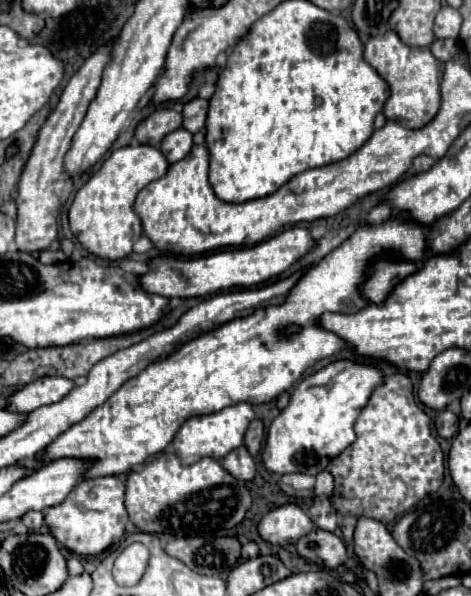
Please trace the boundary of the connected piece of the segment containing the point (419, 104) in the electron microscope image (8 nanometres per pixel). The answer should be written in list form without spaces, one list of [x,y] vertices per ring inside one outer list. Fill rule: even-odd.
[[[396,32],[372,36],[364,46],[364,60],[388,82],[390,98],[384,104],[384,116],[404,128],[426,126],[440,108],[440,66],[428,48],[406,46]]]

